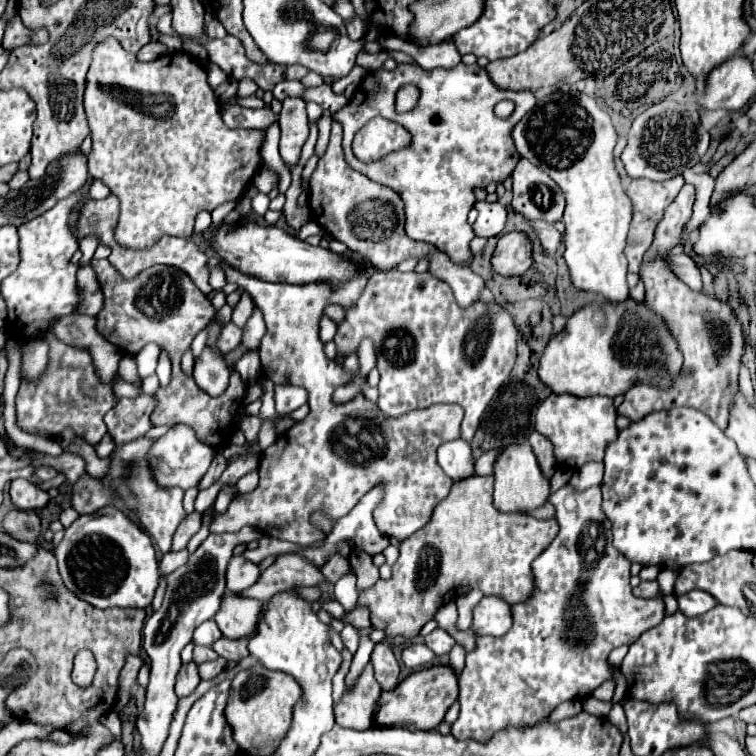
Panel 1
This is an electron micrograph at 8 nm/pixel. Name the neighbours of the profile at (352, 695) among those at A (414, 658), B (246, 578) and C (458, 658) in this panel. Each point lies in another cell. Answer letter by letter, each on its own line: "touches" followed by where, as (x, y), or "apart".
A: apart
B: apart
C: apart

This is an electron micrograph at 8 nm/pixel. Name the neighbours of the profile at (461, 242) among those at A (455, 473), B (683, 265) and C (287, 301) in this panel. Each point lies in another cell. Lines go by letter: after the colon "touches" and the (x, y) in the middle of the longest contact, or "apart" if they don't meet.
A: apart
B: apart
C: apart

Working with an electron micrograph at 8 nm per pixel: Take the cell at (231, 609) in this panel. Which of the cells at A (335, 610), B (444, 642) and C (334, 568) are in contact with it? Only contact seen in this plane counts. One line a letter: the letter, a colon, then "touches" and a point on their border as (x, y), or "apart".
A: apart
B: apart
C: apart

